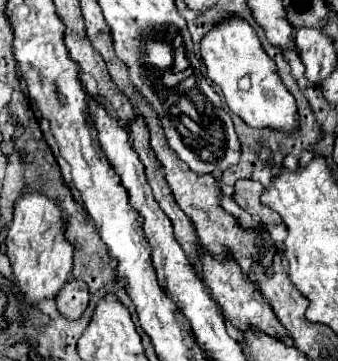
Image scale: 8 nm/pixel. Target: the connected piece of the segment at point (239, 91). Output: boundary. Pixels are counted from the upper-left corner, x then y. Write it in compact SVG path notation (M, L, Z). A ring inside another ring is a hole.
M230 16L216 24L216 28L202 40L202 60L206 64L208 78L220 86L230 110L248 126L270 126L288 134L296 130L296 100L280 82L274 60L264 52L254 28L248 22Z

